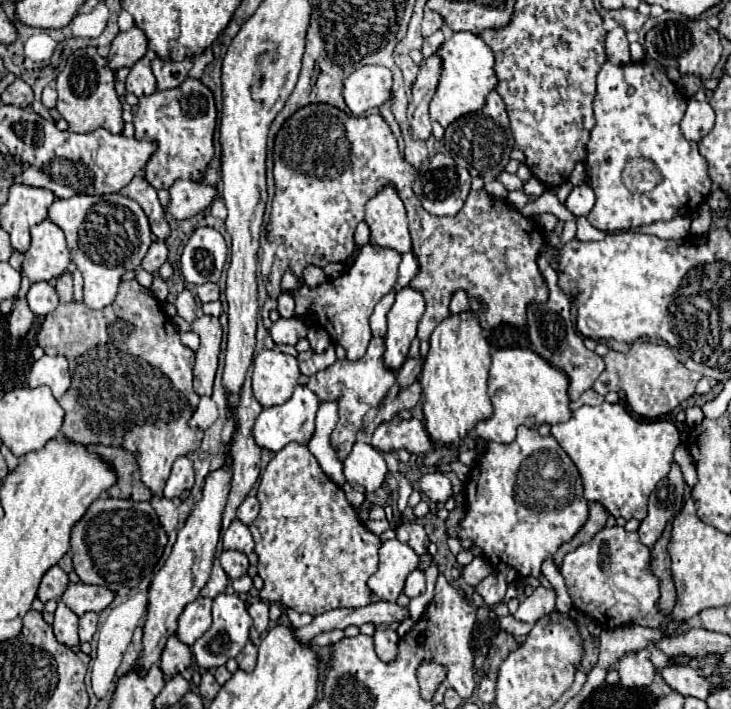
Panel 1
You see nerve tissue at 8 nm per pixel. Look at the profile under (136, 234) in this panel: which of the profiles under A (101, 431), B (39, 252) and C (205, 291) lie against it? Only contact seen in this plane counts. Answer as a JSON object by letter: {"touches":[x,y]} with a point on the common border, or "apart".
{"A":{"touches":[107,304]},"B":{"touches":[64,237]},"C":"apart"}

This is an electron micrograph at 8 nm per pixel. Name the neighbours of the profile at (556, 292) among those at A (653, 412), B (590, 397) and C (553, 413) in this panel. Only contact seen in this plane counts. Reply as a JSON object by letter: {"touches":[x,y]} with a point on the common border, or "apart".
{"A":{"touches":[600,373]},"B":{"touches":[581,394]},"C":{"touches":[555,367]}}

